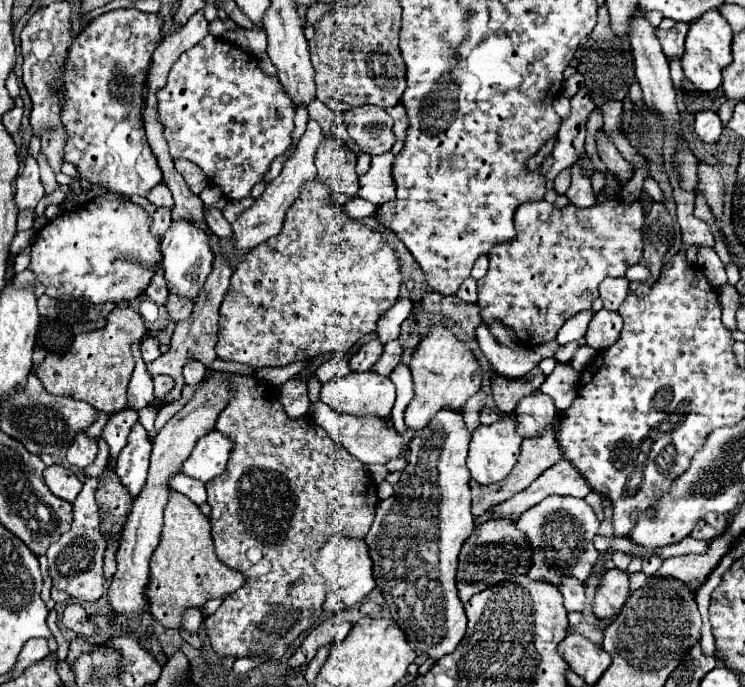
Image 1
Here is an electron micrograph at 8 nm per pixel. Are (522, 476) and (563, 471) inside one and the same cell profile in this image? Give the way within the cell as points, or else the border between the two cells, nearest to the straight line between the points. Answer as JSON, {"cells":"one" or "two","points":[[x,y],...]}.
{"cells":"two","points":[[486,514],[493,505],[508,501],[518,492],[529,487],[535,479],[541,476],[543,471],[550,469],[563,458]]}

